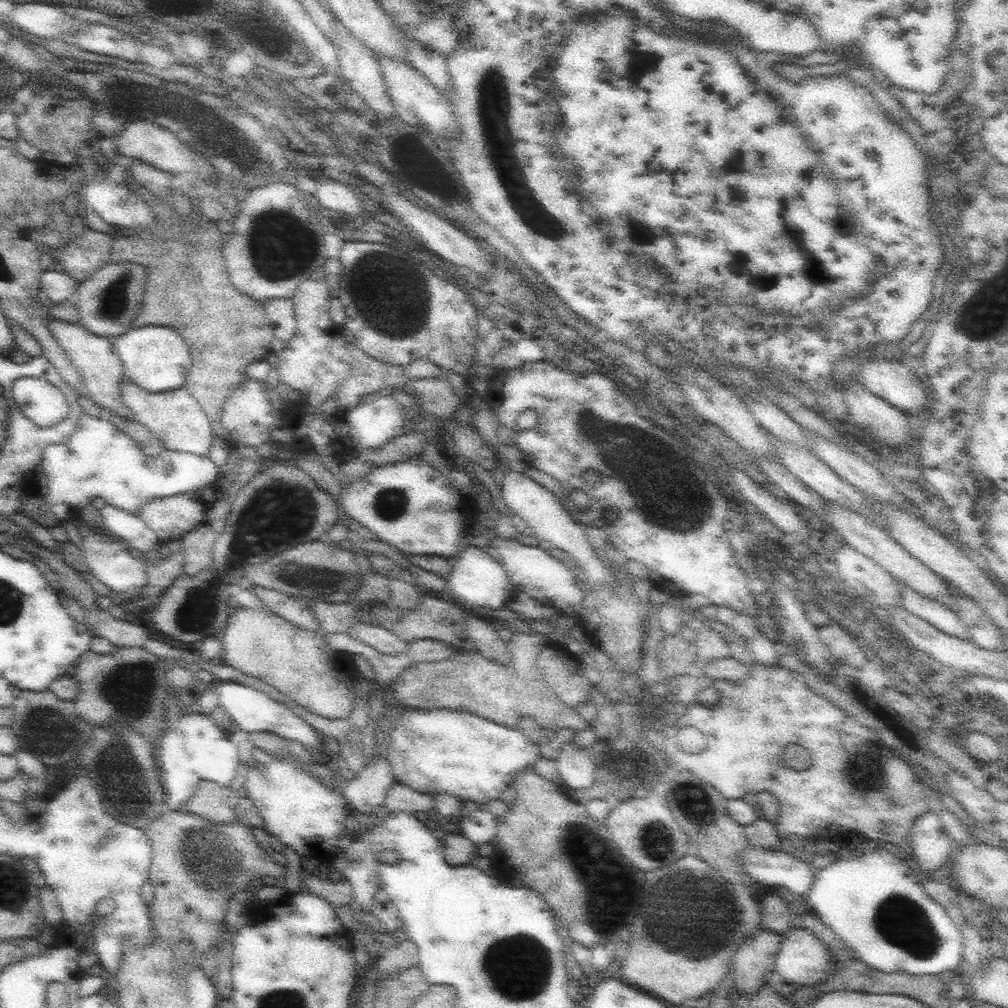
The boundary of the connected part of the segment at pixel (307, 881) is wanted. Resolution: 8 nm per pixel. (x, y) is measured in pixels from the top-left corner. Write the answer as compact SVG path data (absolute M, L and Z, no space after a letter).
M301 876L301 888L307 888L313 892L313 896L319 896L331 904L331 908L341 908L345 904L353 904L353 886L349 882L331 882L331 880L319 880L315 876Z

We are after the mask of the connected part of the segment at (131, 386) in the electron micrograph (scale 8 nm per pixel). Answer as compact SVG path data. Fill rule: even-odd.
M123 380L121 382L121 396L123 404L131 410L133 420L147 428L167 450L167 452L185 452L195 456L209 456L211 440L215 438L211 432L211 426L205 418L205 412L201 404L187 392L187 388L177 388L173 392L153 394L143 388L139 388L135 382Z

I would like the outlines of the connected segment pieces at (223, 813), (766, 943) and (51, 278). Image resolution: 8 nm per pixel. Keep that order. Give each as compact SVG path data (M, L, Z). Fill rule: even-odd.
M199 782L195 794L179 810L199 814L215 824L231 824L237 822L237 812L231 808L229 794L231 790L217 782Z
M761 930L753 938L743 938L731 962L731 978L741 996L753 996L771 982L773 962L781 946L781 934Z
M49 268L41 274L41 292L47 294L51 304L71 304L71 298L77 296L77 288L79 282L75 278L65 272L55 272L55 268Z

